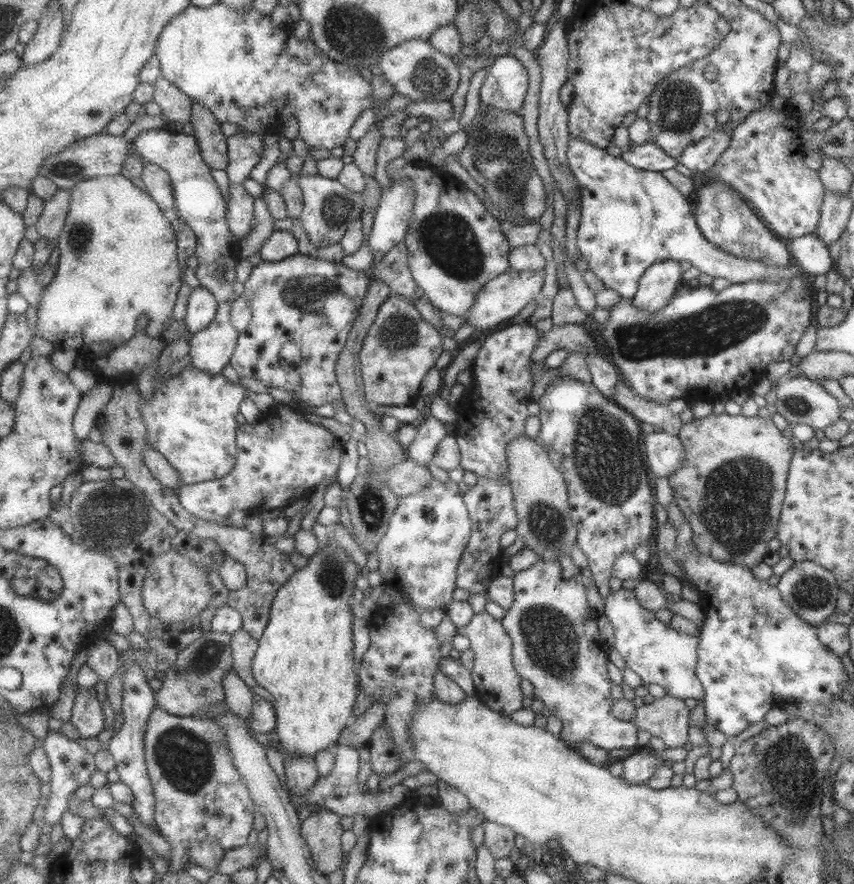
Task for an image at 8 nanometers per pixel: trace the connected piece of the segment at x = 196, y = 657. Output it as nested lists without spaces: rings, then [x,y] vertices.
[[[212,628],[199,640],[178,652],[175,666],[165,673],[163,688],[156,692],[156,706],[177,716],[196,716],[203,705],[219,704],[226,700],[223,679],[233,668],[232,634],[217,632]]]

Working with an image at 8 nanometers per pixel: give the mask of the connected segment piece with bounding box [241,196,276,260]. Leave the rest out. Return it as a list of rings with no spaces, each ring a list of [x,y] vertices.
[[[261,196],[256,199],[255,220],[253,220],[253,230],[249,232],[247,238],[241,240],[241,258],[249,260],[253,257],[253,253],[261,253],[267,239],[271,238],[271,234],[275,232],[276,218],[271,214],[271,209],[265,201],[265,197]]]

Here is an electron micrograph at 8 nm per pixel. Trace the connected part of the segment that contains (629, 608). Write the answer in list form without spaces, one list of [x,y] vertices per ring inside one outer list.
[[[619,588],[610,591],[605,601],[603,615],[609,620],[614,641],[612,647],[621,656],[625,667],[633,670],[643,684],[659,684],[669,696],[701,699],[703,688],[695,676],[695,663],[698,636],[687,635],[675,631],[669,624],[655,619],[654,612],[639,604],[636,593],[632,589]]]

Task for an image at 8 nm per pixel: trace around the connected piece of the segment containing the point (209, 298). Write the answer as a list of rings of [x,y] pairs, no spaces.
[[[200,285],[192,289],[185,316],[189,332],[195,334],[208,328],[215,321],[218,308],[217,297],[209,288]]]

